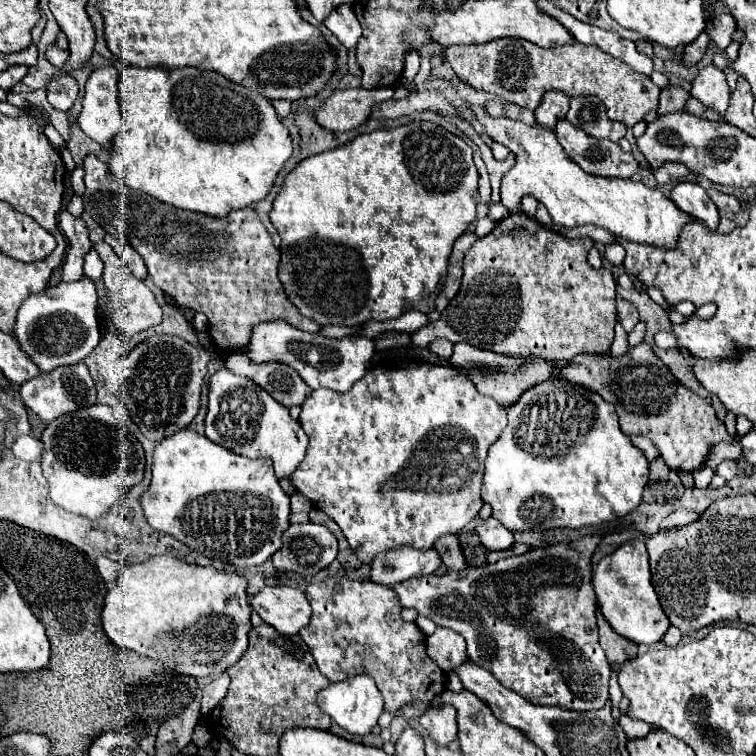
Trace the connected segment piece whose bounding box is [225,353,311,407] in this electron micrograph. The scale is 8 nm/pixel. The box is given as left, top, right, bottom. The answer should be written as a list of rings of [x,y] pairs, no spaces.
[[[231,353],[225,357],[225,367],[255,381],[285,407],[301,405],[311,393],[311,387],[301,379],[301,375],[297,375],[297,371],[285,363],[253,363],[243,353]]]

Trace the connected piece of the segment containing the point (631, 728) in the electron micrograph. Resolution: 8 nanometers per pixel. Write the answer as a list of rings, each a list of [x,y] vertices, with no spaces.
[[[621,717],[617,723],[623,727],[627,737],[643,737],[649,729],[649,725],[641,723],[639,719],[631,719],[631,717]]]

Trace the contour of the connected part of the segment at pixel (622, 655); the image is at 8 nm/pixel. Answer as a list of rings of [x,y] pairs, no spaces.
[[[597,609],[597,627],[599,627],[599,643],[611,665],[621,665],[637,655],[637,643],[613,631],[613,627],[607,623],[607,619],[601,615],[599,609]]]

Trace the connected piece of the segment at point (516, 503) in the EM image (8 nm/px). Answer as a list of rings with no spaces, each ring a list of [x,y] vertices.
[[[545,381],[525,391],[509,409],[509,425],[489,447],[481,497],[493,507],[493,517],[507,529],[547,531],[557,527],[589,527],[621,519],[641,503],[649,477],[649,461],[641,449],[621,431],[615,407],[591,391],[565,383]]]

